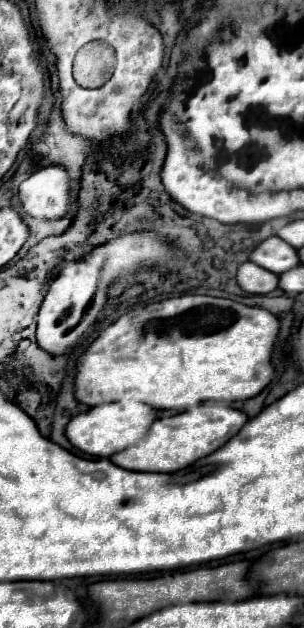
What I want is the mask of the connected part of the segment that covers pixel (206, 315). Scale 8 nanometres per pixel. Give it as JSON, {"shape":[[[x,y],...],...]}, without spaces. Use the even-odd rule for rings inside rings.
{"shape":[[[182,295],[174,299],[166,299],[160,303],[150,303],[146,307],[140,307],[124,317],[120,317],[116,323],[112,323],[108,329],[100,333],[100,337],[82,353],[78,359],[78,375],[76,375],[76,399],[94,407],[102,403],[114,403],[114,401],[140,401],[146,405],[152,405],[156,411],[166,409],[188,409],[192,405],[204,403],[204,401],[246,401],[256,397],[274,377],[274,365],[272,365],[272,351],[276,345],[280,333],[280,321],[274,313],[262,309],[262,307],[248,307],[242,303],[236,303],[232,299],[216,299],[208,295]]]}

